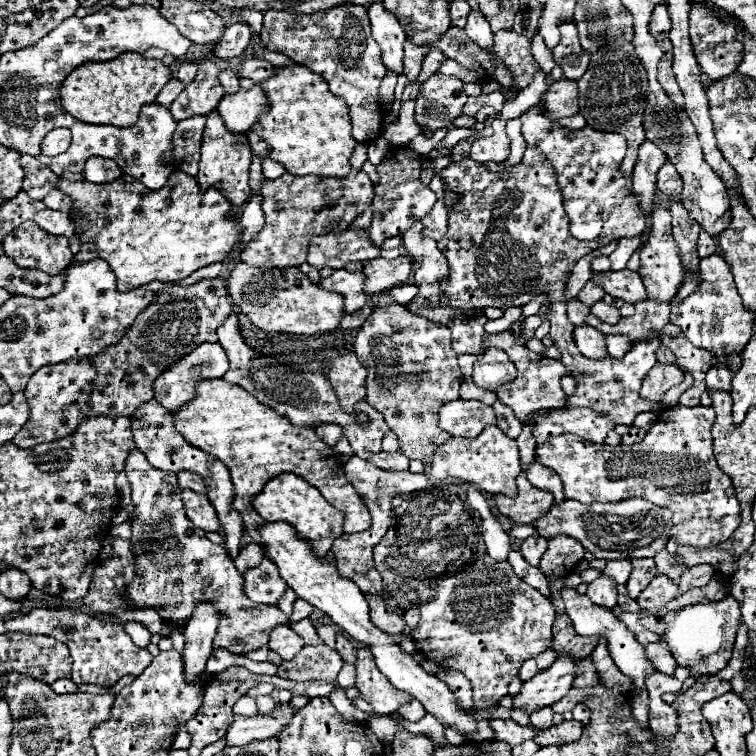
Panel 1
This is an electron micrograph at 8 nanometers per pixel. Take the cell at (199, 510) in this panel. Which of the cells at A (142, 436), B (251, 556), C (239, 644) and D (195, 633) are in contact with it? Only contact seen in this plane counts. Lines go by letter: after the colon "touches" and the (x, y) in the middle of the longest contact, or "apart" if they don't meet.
A: touches (215, 510)
B: apart
C: touches (187, 517)
D: apart

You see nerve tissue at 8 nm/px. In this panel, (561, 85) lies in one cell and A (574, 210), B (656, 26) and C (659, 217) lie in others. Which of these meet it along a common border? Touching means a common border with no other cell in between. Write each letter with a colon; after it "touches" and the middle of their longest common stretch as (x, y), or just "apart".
A: touches (549, 117)
B: apart
C: apart

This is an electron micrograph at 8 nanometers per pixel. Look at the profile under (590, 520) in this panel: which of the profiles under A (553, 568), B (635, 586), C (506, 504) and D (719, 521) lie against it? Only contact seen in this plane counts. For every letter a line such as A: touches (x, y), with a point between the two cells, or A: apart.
A: touches (571, 538)
B: touches (641, 557)
C: touches (543, 515)
D: touches (625, 499)

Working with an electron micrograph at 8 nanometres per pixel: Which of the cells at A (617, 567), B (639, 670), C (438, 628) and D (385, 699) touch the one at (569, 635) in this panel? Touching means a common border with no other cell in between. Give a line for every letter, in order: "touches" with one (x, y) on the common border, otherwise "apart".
A: apart
B: touches (575, 629)
C: touches (551, 630)
D: apart

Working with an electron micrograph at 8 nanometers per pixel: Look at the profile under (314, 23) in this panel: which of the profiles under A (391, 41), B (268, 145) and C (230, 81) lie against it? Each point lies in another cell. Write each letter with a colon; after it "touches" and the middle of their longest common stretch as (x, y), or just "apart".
A: touches (374, 40)
B: touches (333, 94)
C: apart

